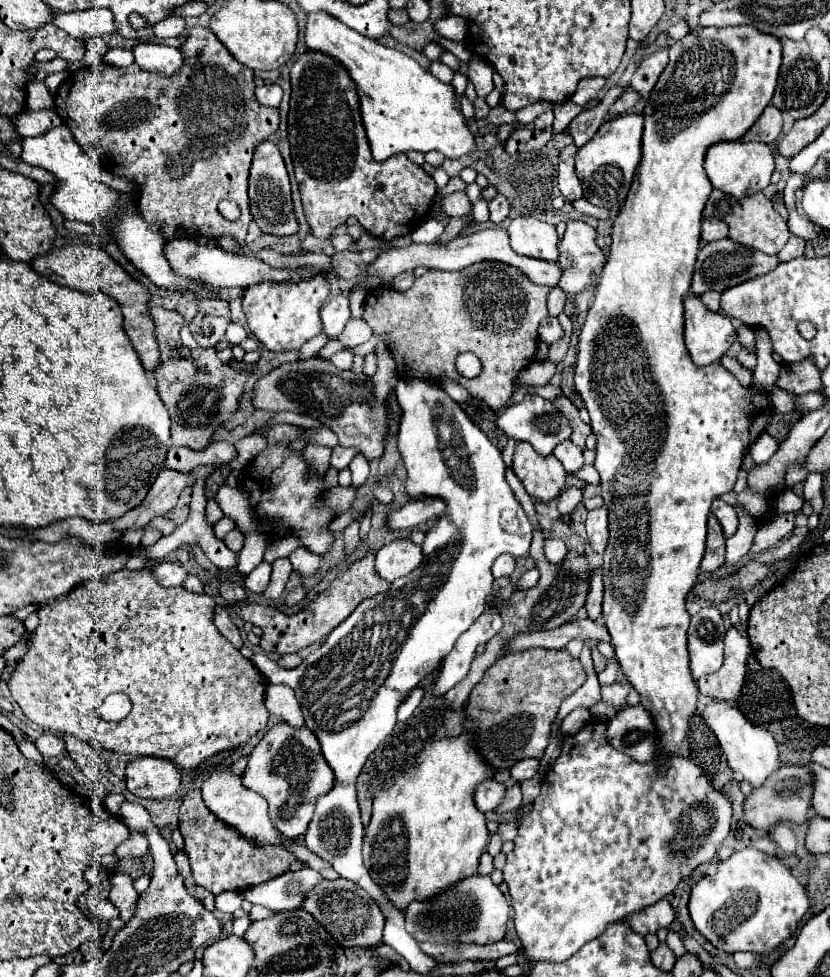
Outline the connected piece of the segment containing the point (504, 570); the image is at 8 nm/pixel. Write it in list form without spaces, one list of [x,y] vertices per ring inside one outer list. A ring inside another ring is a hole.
[[[500,555],[492,565],[492,575],[508,577],[514,571],[514,563],[516,563],[516,559],[512,559],[512,555]]]

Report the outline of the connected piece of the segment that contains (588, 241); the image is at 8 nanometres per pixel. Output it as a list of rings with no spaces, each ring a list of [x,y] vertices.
[[[570,221],[566,225],[566,233],[558,243],[558,265],[562,269],[558,287],[566,293],[568,301],[572,301],[576,295],[580,295],[582,291],[586,291],[588,287],[594,287],[594,277],[600,275],[600,271],[604,269],[606,263],[606,255],[602,253],[602,249],[596,245],[596,229],[590,227],[584,221]]]

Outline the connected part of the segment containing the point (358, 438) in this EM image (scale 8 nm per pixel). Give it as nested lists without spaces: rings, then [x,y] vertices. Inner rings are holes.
[[[376,345],[376,355],[378,371],[372,377],[354,371],[340,371],[332,365],[332,361],[324,361],[318,357],[284,363],[256,383],[254,407],[272,413],[292,411],[300,415],[310,415],[318,419],[324,427],[334,431],[342,447],[358,449],[368,461],[380,459],[386,451],[388,439],[386,399],[388,393],[396,387],[398,375],[396,363],[386,345]]]

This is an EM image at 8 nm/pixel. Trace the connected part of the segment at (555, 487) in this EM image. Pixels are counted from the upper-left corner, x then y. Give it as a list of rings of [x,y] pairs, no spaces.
[[[520,441],[516,445],[512,471],[536,501],[556,499],[564,489],[566,471],[562,463],[554,455],[536,455],[530,443]]]

